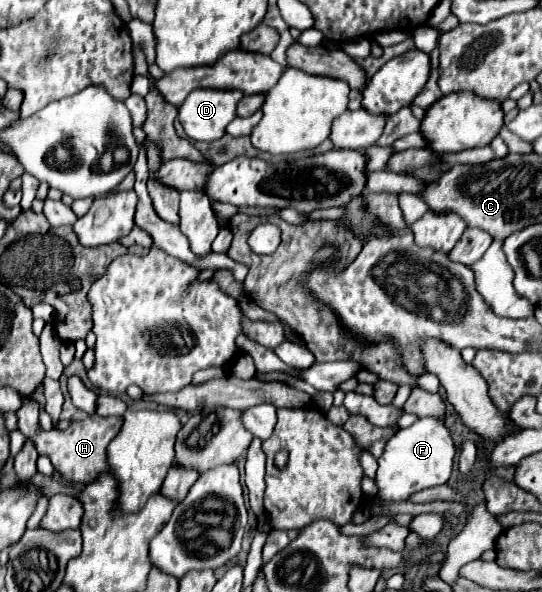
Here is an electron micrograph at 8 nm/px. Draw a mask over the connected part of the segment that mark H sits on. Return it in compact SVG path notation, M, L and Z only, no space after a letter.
M24 399L24 407L16 413L18 415L18 429L28 435L28 439L34 443L38 455L46 455L54 469L70 483L92 483L96 477L102 473L110 473L110 465L106 459L106 447L108 443L120 433L122 427L122 417L100 417L100 415L90 415L82 421L74 421L68 429L58 431L50 429L44 431L38 425L38 403L32 399Z

